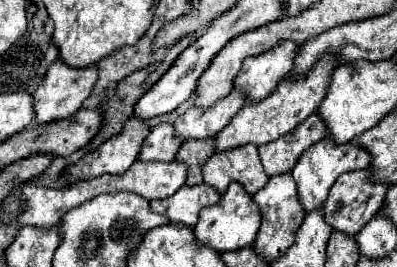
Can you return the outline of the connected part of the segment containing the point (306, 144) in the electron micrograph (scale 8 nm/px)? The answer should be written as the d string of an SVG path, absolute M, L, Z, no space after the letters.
M317 113L307 117L303 125L297 125L291 133L283 135L275 143L267 143L259 147L259 157L265 167L265 173L277 175L277 173L289 173L303 151L307 151L311 145L325 139L325 125L319 121Z

